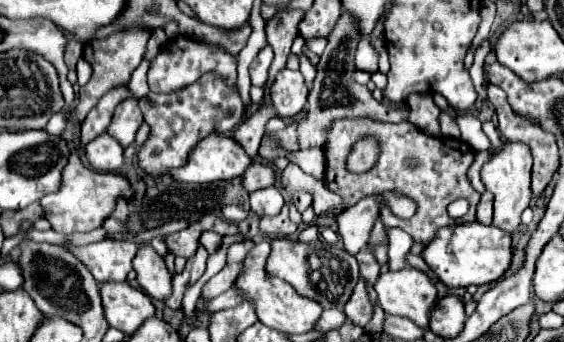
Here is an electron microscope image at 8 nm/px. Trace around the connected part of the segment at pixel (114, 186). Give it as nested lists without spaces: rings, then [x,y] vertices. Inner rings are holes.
[[[72,153],[68,157],[66,169],[62,169],[62,185],[58,193],[48,193],[46,197],[42,197],[40,203],[54,231],[74,233],[74,231],[92,231],[96,227],[102,227],[102,221],[114,211],[116,199],[120,195],[124,195],[126,199],[132,197],[132,187],[126,177],[118,173],[104,173],[92,167],[86,167],[82,165],[80,157]]]

